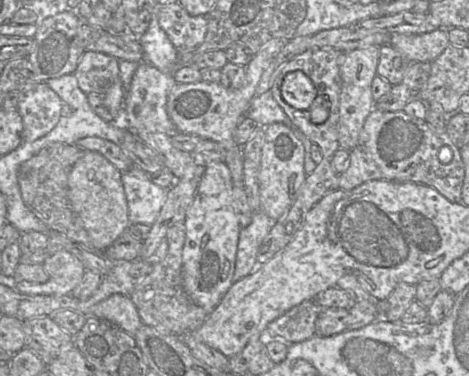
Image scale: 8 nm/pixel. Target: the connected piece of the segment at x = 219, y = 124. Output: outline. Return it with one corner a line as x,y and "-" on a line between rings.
275,38
265,43
245,66
245,82
239,89
228,89
220,83
200,81
189,84
173,83
168,93
166,110
176,130
181,133
197,135
222,145
227,151
224,163
239,188
244,188
243,153
241,147
234,140
234,131
239,121
246,117
263,73
288,40

